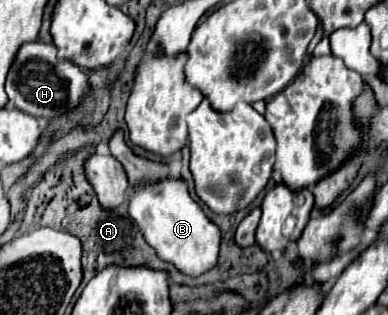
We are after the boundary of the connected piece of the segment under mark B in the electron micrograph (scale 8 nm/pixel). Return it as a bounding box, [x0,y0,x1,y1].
[128,177,220,277]

